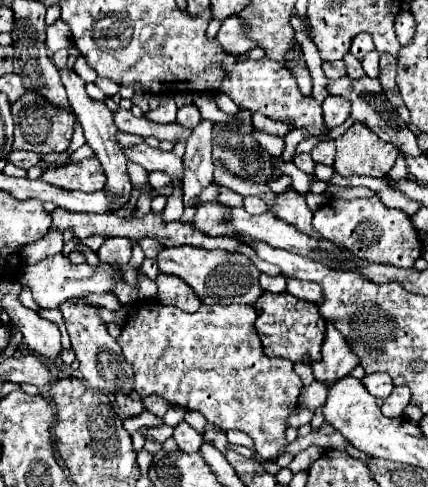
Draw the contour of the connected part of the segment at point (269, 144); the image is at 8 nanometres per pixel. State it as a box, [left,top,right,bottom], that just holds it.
[252,129,285,157]

